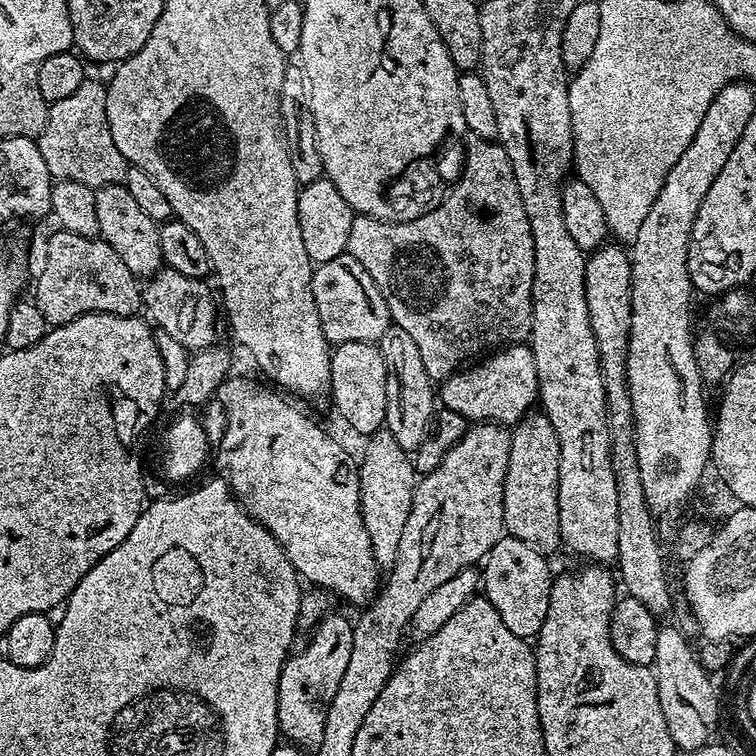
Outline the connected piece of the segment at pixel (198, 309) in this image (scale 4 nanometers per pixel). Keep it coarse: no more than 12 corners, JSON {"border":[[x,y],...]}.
{"border":[[165,266],[142,288],[157,329],[192,354],[215,345],[218,300]]}

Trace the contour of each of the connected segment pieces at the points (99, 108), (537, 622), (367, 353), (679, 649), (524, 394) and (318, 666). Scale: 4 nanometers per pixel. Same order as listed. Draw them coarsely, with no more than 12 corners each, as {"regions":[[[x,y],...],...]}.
{"regions":[[[86,78],[49,107],[37,144],[53,179],[121,184],[127,160]],[[507,534],[482,564],[482,595],[510,634],[550,610],[549,557]],[[376,344],[331,349],[330,400],[363,438],[385,427]],[[661,625],[658,700],[683,753],[715,737],[720,700],[679,627]],[[527,343],[448,377],[439,403],[470,422],[519,424],[540,390]],[[327,614],[278,678],[280,736],[322,742],[354,646],[353,621]]]}

